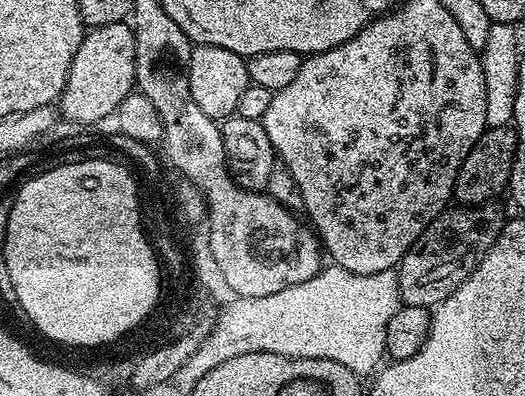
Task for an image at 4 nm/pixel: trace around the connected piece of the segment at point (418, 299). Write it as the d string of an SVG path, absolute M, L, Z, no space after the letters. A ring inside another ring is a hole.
M498 204L459 205L442 211L398 263L397 292L406 307L434 308L478 267L505 224Z

